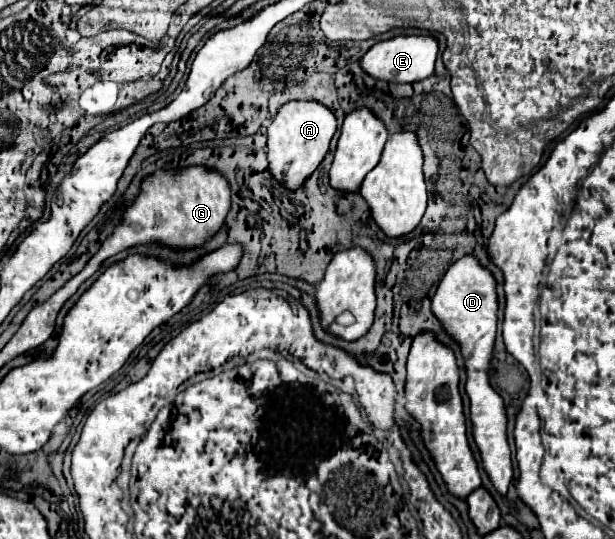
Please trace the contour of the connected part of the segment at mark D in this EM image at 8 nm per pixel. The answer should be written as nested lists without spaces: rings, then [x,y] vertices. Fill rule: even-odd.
[[[464,255],[458,259],[442,277],[438,283],[436,295],[432,297],[432,315],[440,321],[442,329],[450,339],[454,339],[462,351],[464,357],[464,369],[466,369],[466,393],[470,397],[470,421],[472,421],[472,437],[476,441],[476,447],[482,457],[482,467],[486,475],[490,477],[494,489],[500,495],[506,495],[508,485],[512,481],[512,453],[506,439],[506,411],[502,397],[490,387],[488,383],[488,369],[490,369],[490,357],[496,337],[496,325],[498,325],[498,297],[496,297],[496,281],[480,267],[478,259],[474,255]]]

